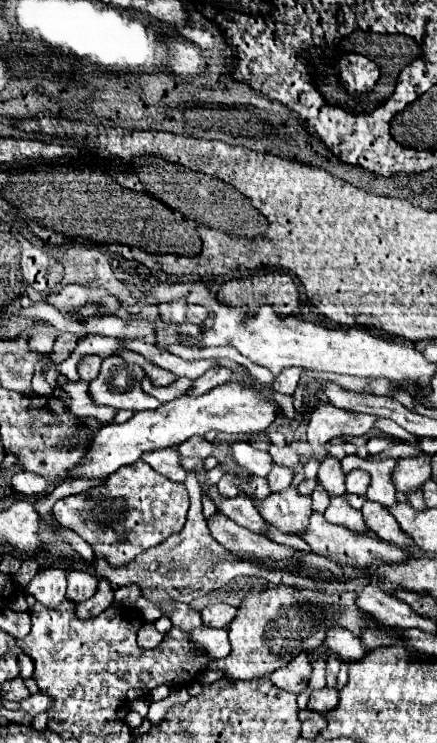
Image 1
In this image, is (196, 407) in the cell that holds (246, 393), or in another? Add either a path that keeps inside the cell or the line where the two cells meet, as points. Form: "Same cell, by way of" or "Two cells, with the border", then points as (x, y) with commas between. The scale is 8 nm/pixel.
Same cell, by way of (232, 399), (195, 405)

